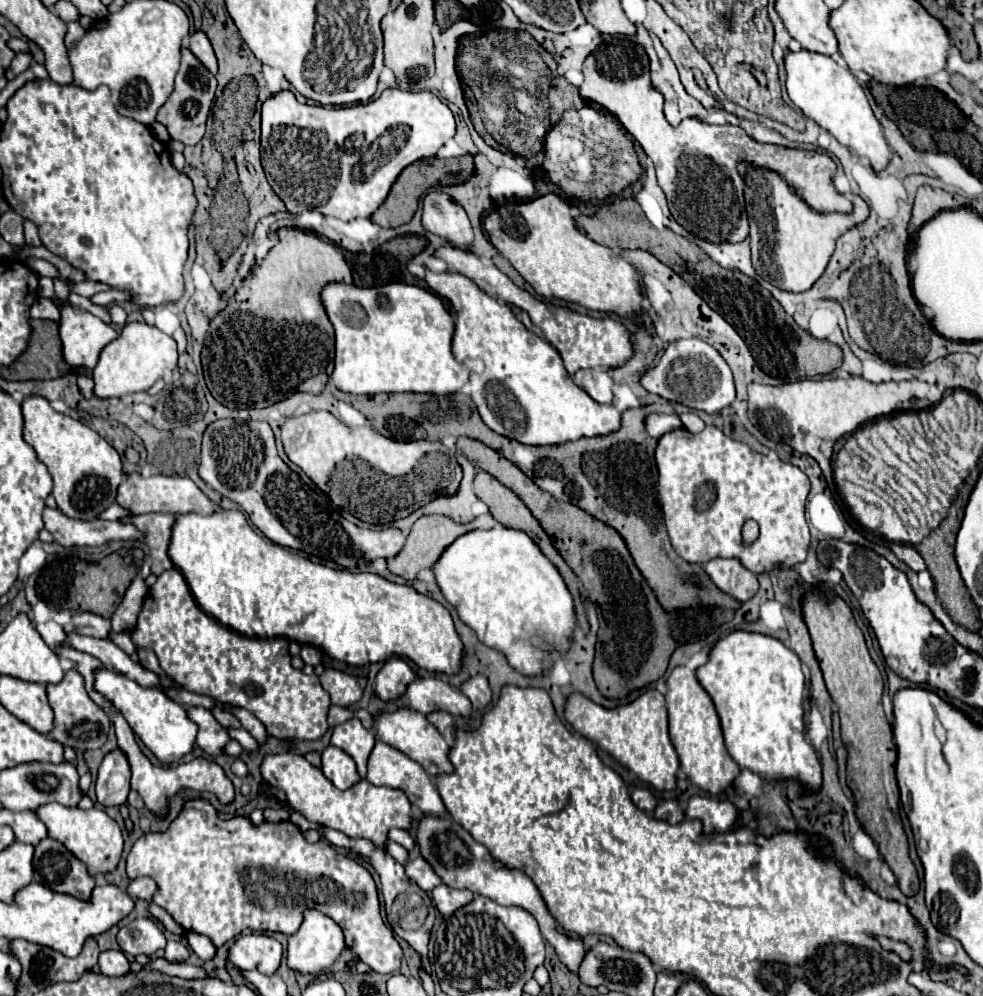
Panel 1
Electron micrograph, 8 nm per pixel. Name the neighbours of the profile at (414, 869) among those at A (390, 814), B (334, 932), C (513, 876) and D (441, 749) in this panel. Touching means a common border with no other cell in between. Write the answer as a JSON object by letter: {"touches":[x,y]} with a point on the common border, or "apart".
{"A":"apart","B":"apart","C":{"touches":[432,868]},"D":"apart"}

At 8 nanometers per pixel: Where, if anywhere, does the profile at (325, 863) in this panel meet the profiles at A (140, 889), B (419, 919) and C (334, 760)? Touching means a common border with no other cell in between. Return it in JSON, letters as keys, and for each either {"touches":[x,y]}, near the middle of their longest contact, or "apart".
{"A":{"touches":[151,879]},"B":{"touches":[328,842]},"C":"apart"}

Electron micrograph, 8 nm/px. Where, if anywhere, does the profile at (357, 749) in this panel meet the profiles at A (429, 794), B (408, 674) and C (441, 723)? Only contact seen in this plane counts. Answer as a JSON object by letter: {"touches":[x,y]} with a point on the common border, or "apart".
{"A":{"touches":[368,758]},"B":"apart","C":"apart"}

